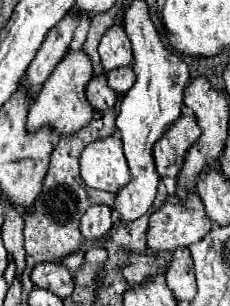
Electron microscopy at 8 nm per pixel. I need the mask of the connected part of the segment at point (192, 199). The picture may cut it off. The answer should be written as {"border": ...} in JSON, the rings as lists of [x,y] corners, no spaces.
{"border":[[[196,191],[188,193],[188,201],[180,203],[178,197],[170,197],[156,213],[150,217],[150,229],[148,229],[148,249],[158,255],[158,251],[176,251],[180,247],[188,247],[196,241],[200,241],[206,233],[210,233],[212,221],[204,213],[204,205]]]}

